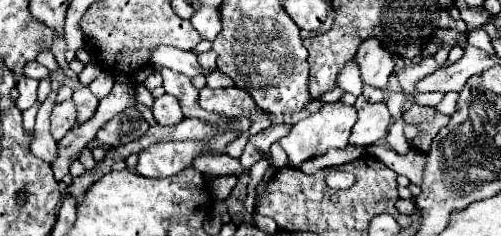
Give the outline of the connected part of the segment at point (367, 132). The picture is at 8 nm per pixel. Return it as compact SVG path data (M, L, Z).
M359 95L355 109L359 113L359 119L351 129L351 137L349 137L351 145L367 147L387 135L387 129L391 125L391 115L389 115L385 103L371 105L363 99L363 95Z

